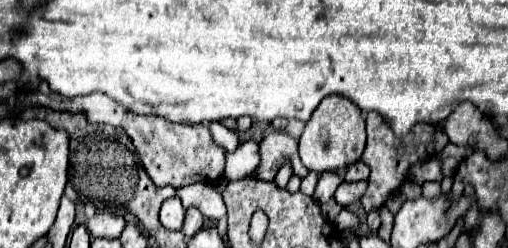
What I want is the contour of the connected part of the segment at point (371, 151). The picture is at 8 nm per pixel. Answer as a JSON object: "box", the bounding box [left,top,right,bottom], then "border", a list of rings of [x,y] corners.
{"box":[361,112,447,212],"border":[[[369,112],[367,114],[367,148],[365,148],[363,156],[361,156],[361,162],[365,162],[369,166],[369,170],[371,170],[371,176],[369,176],[369,182],[367,182],[367,190],[363,194],[365,212],[381,208],[385,198],[391,192],[397,192],[399,184],[405,182],[407,170],[413,164],[421,162],[421,160],[433,158],[439,150],[443,150],[445,144],[447,144],[445,132],[439,126],[417,124],[405,138],[397,138],[379,112]]]}

